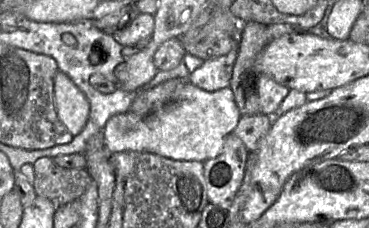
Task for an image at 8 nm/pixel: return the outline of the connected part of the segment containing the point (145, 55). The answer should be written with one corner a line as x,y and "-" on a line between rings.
151,39
145,49
126,60
128,75
126,81
121,84
122,89
137,93
145,89
158,72
153,62
157,49
155,42

